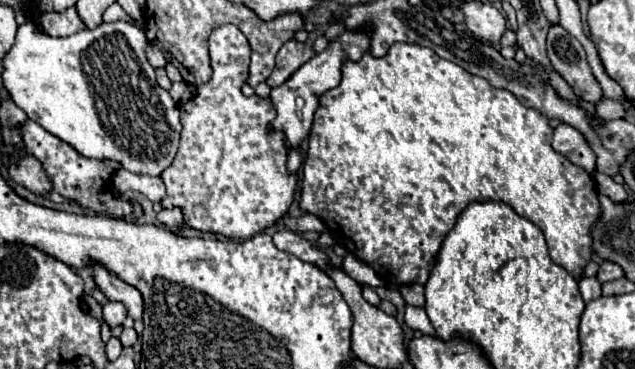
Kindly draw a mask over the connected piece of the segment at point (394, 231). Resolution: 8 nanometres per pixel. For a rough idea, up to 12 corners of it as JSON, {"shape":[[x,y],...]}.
{"shape":[[426,46],[346,62],[300,208],[422,284],[502,200],[580,280],[602,216],[540,110]]}

